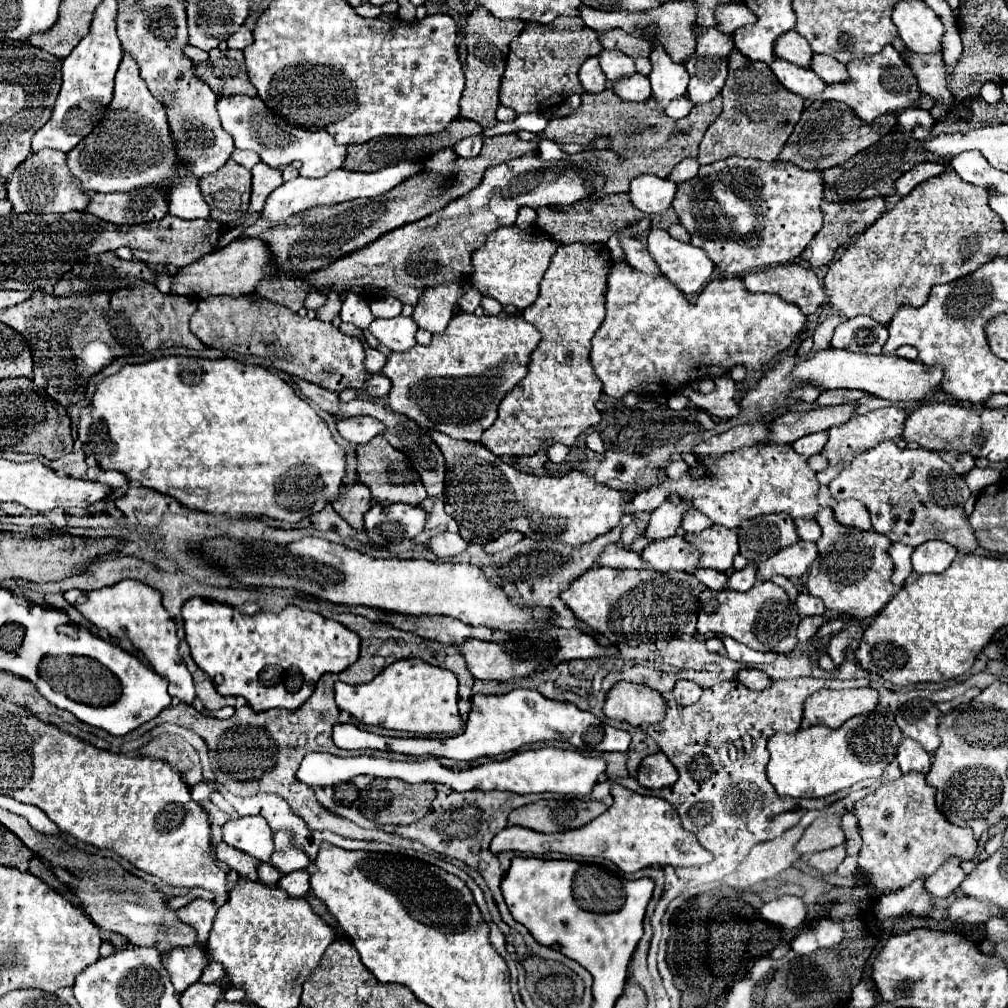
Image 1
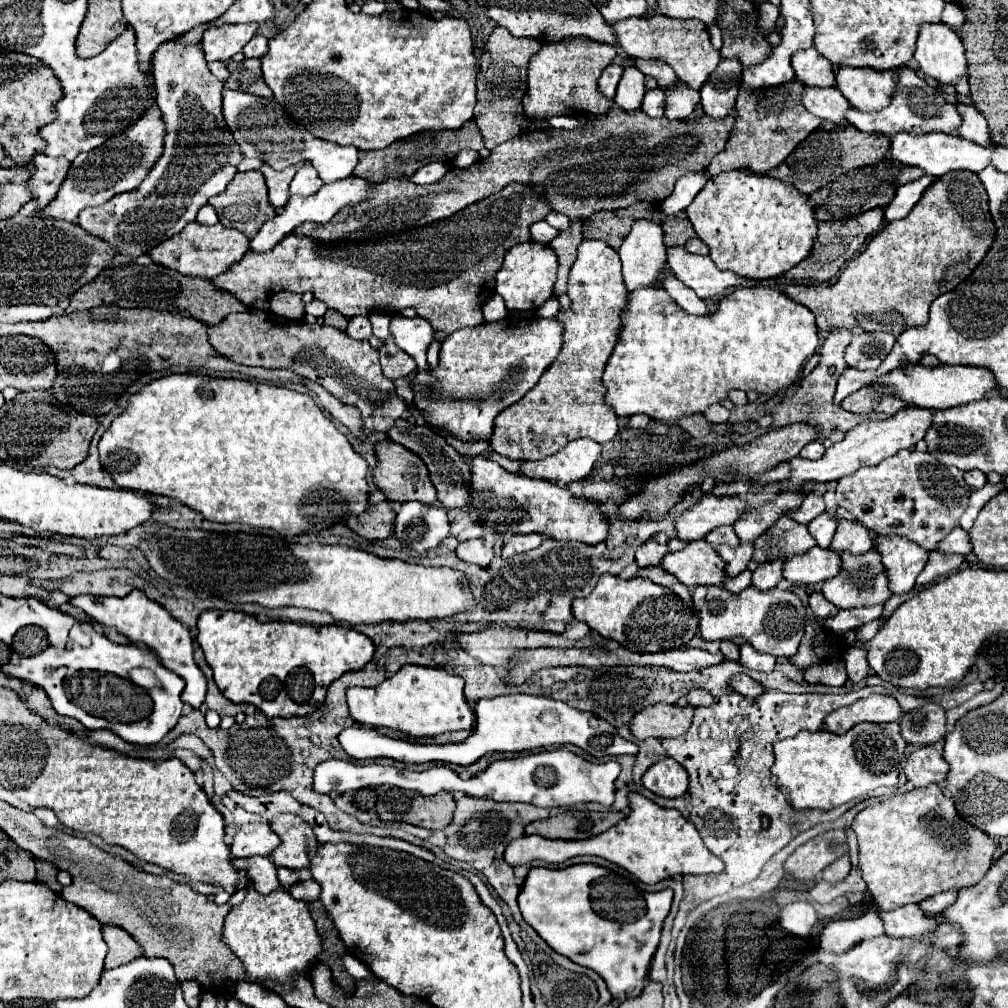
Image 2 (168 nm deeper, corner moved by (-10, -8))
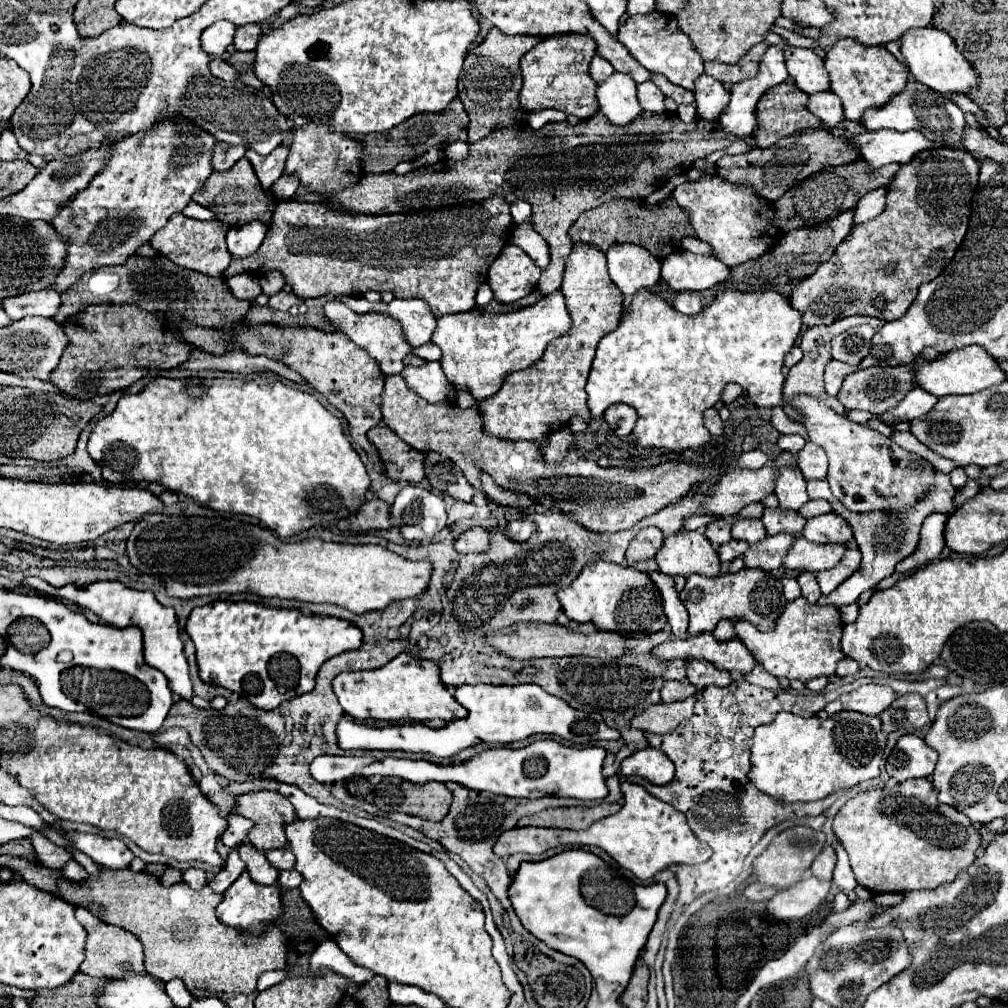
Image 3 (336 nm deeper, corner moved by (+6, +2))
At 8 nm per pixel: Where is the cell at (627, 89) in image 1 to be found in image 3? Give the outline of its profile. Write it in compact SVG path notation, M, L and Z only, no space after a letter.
M640 83L638 85L638 101L642 105L644 111L652 111L652 113L666 113L666 107L664 107L664 93L652 83Z

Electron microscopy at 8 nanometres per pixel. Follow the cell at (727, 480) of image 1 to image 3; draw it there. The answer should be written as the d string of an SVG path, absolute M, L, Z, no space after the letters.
M744 519L744 521L736 521L732 525L732 537L748 541L748 543L758 543L758 541L766 539L768 533L760 519Z

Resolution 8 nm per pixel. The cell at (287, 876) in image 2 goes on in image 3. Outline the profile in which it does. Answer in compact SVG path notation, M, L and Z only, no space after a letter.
M272 849L272 851L268 851L266 853L266 857L268 857L268 861L278 869L278 871L284 871L284 869L294 869L294 861L296 861L296 857L292 855L292 851L290 849Z

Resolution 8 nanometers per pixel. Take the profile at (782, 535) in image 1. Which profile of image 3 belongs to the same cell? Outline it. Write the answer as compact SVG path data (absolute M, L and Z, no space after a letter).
M764 509L762 523L766 525L768 535L778 535L778 533L794 533L798 535L806 523L806 519L798 511L788 511L788 509Z

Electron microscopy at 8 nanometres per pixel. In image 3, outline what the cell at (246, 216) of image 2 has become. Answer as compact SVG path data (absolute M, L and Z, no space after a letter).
M242 157L228 171L214 171L208 177L208 181L204 183L204 187L192 197L192 201L202 207L212 209L220 221L224 221L228 225L236 225L236 227L246 225L248 221L262 221L262 223L270 225L274 207L278 205L278 197L270 189L262 189L252 165L246 157Z

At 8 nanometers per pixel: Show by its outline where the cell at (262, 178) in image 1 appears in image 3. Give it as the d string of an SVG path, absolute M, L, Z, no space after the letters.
M278 145L270 155L264 155L264 157L258 155L254 149L248 149L246 157L250 159L262 187L270 189L274 185L274 181L284 171L284 163L286 163L286 157L288 157L288 145Z

